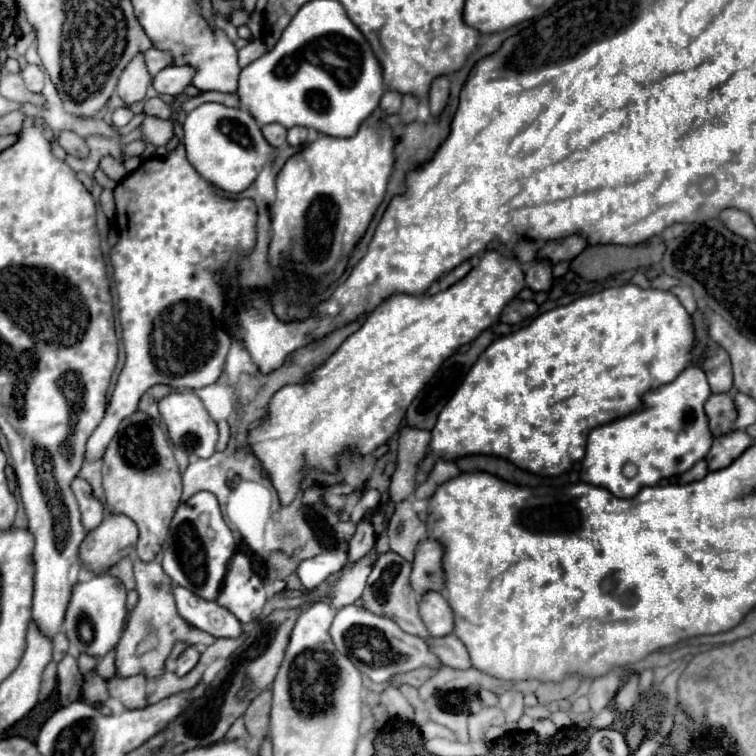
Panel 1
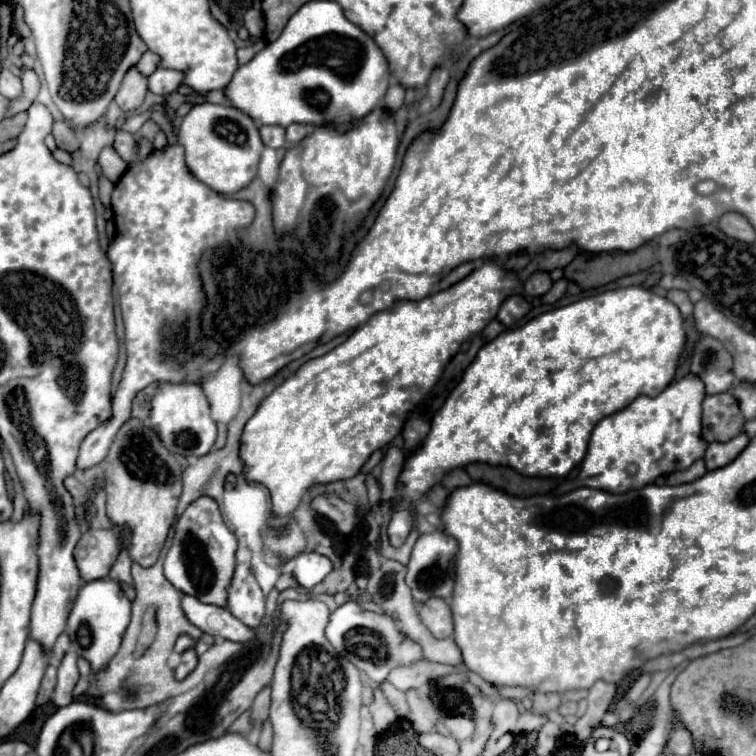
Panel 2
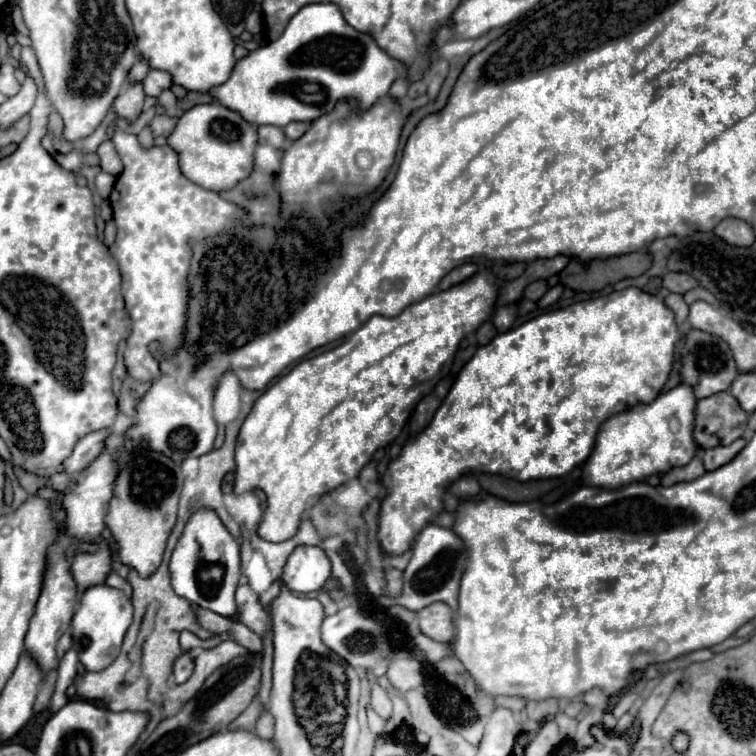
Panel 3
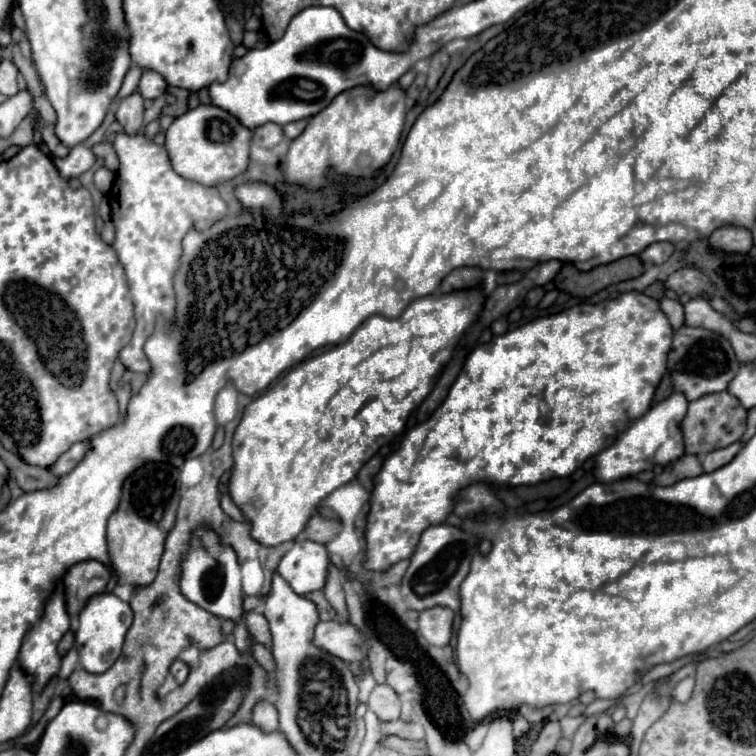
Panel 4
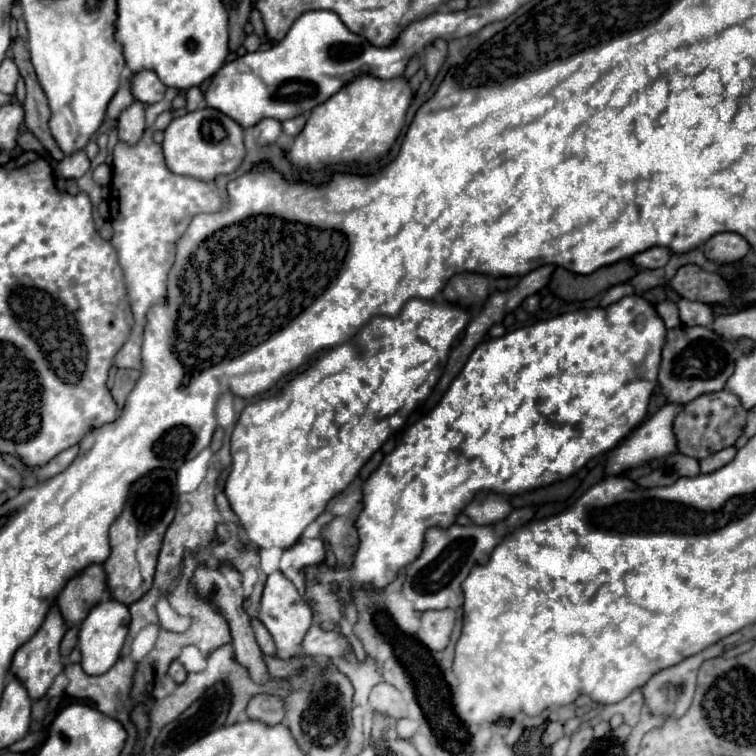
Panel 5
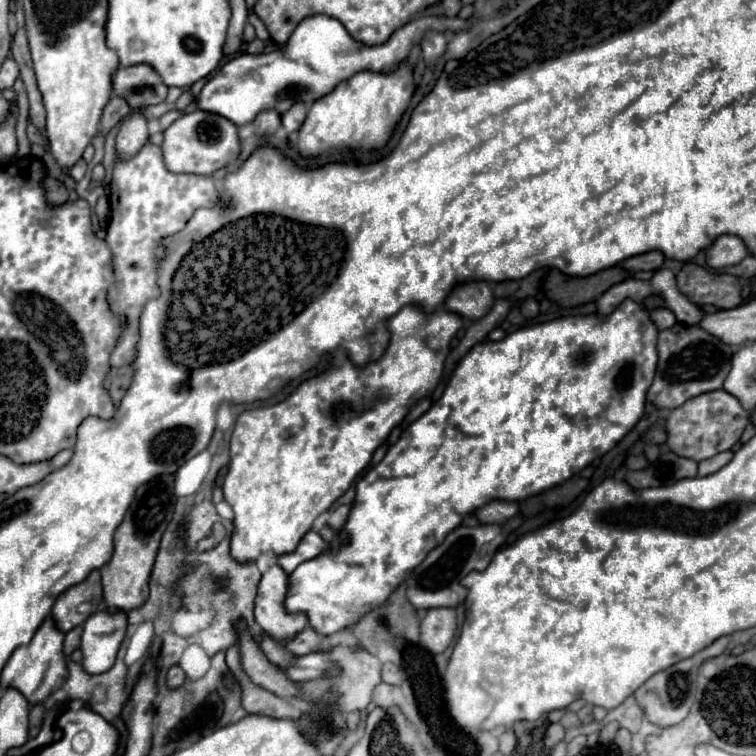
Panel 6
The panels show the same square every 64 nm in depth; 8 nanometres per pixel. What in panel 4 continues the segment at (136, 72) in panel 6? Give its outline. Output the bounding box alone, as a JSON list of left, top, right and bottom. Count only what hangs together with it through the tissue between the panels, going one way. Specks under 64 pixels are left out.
[138,70,168,100]

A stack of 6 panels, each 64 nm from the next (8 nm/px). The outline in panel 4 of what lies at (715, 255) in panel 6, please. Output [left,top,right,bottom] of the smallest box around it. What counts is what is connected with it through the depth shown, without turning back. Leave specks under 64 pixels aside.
[710,224,752,252]

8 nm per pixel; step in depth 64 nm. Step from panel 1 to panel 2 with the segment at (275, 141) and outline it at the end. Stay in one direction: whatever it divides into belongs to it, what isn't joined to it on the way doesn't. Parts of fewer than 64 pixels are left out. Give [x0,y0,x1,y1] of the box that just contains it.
[260,126,286,148]

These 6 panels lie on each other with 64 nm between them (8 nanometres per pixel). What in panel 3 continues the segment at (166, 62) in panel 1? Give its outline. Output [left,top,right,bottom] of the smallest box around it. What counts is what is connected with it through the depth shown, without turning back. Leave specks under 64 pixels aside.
[128,58,150,80]

